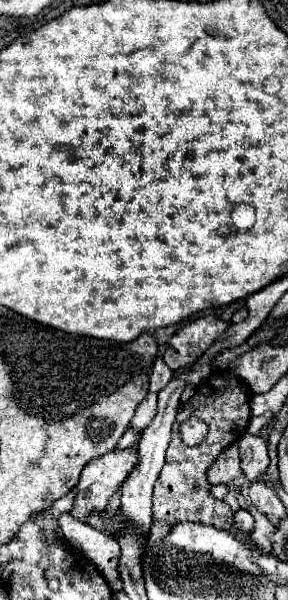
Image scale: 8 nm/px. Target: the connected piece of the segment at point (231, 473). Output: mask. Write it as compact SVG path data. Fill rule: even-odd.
M226 447L220 457L216 459L214 465L210 465L208 469L208 483L210 485L218 485L218 483L232 483L242 475L240 469L240 455L238 455L238 447Z

